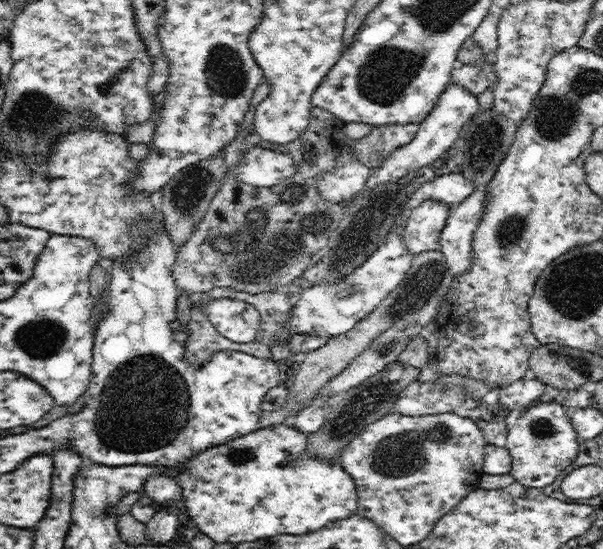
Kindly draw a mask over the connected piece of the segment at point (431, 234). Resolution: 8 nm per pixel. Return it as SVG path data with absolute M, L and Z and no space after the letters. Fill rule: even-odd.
M437 200L423 201L407 214L401 240L409 253L417 255L439 249L439 237L448 221L451 206Z

